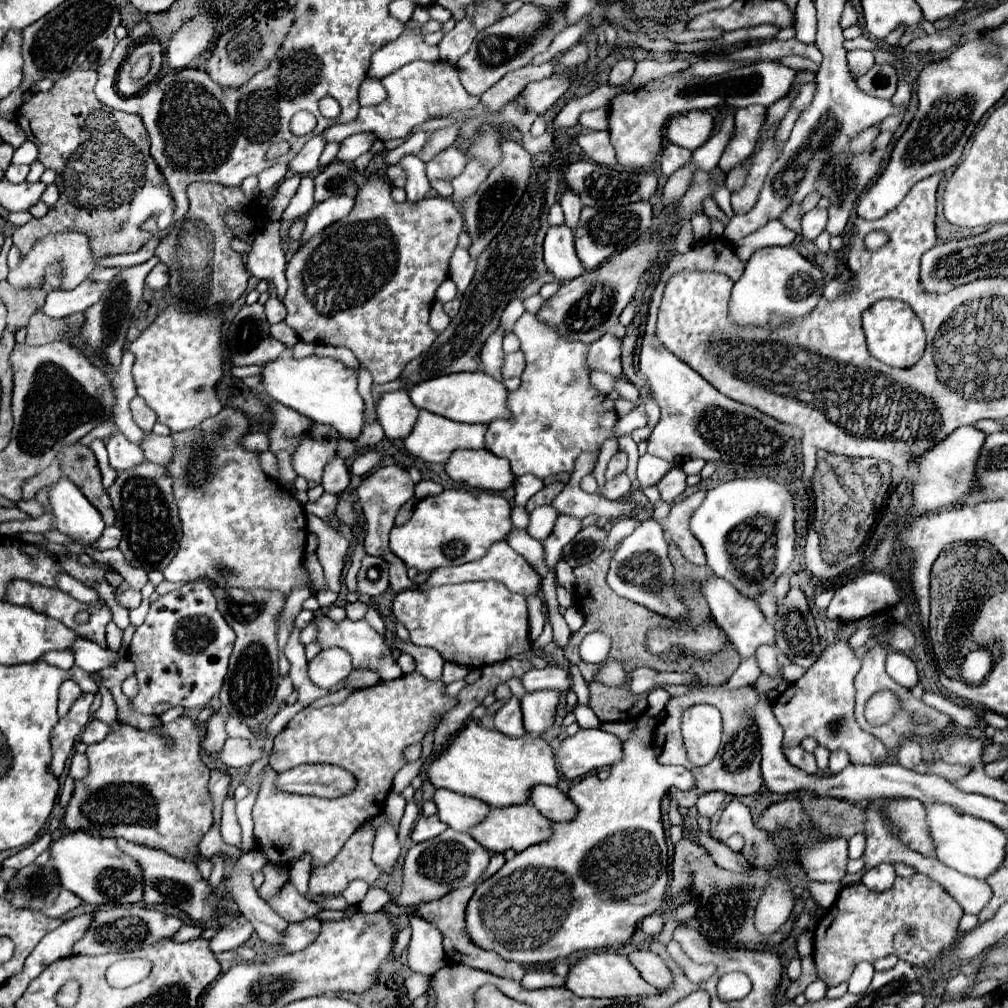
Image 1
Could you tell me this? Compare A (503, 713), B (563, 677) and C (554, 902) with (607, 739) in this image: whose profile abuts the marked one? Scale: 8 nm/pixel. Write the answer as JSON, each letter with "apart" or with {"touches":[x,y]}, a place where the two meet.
{"A":"apart","B":"apart","C":{"touches":[622,756]}}

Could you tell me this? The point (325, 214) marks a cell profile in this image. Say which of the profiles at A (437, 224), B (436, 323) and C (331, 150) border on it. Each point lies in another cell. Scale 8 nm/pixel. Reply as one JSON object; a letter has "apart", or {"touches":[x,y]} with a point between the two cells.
{"A":{"touches":[344,216]},"B":"apart","C":"apart"}

